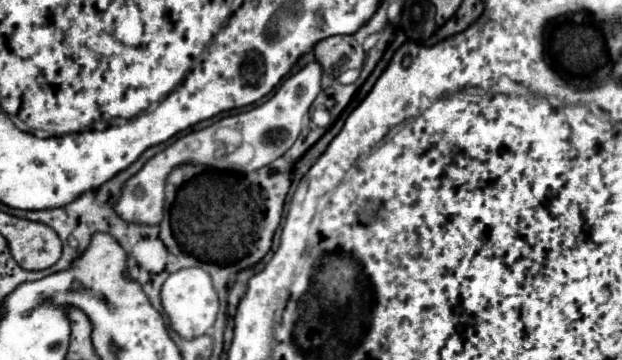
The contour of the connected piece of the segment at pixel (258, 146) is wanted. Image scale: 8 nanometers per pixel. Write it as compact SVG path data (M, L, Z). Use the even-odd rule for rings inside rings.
M318 62L308 64L302 68L298 74L290 76L278 92L264 104L254 106L250 112L240 112L234 116L226 116L218 122L214 122L208 128L202 128L200 132L190 132L182 138L178 138L174 144L152 156L144 168L134 174L122 188L120 198L114 206L116 214L126 220L126 222L138 222L146 226L156 226L164 218L164 200L162 200L162 190L164 190L164 180L166 176L180 164L202 164L202 166L212 166L220 170L238 170L238 172L252 172L260 170L268 164L272 164L276 158L280 158L300 136L302 132L302 120L308 116L310 106L314 98L320 92L320 78L322 78L322 68ZM286 114L288 114L288 126L286 126ZM218 128L234 128L238 142L222 142L214 140L214 134Z

